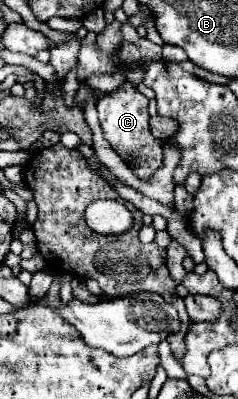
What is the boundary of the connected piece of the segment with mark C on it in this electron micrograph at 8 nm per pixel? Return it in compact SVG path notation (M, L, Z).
M126 83L114 93L100 95L98 103L98 115L104 139L110 143L110 147L126 161L126 165L134 171L138 179L150 181L156 169L162 167L162 141L154 139L148 127L148 99L136 91L134 85Z

